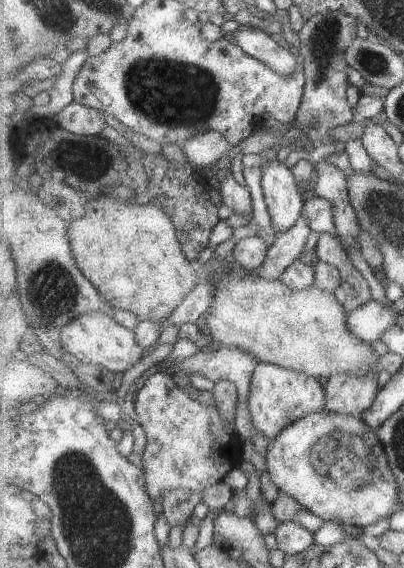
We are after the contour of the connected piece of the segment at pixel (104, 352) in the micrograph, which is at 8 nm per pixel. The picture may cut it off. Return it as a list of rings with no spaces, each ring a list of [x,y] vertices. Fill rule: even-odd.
[[[91,313],[74,318],[70,325],[61,330],[61,344],[67,353],[72,354],[82,364],[103,366],[111,372],[122,374],[147,353],[146,349],[136,344],[133,329],[124,327],[112,315],[105,313]]]

